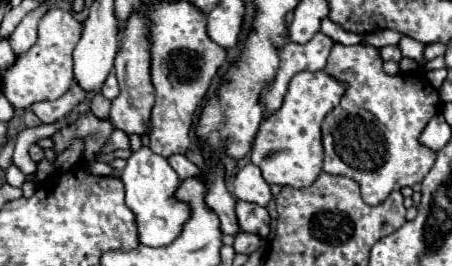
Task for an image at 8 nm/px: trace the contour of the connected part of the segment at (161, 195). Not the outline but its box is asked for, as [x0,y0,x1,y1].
[122,146,192,246]

